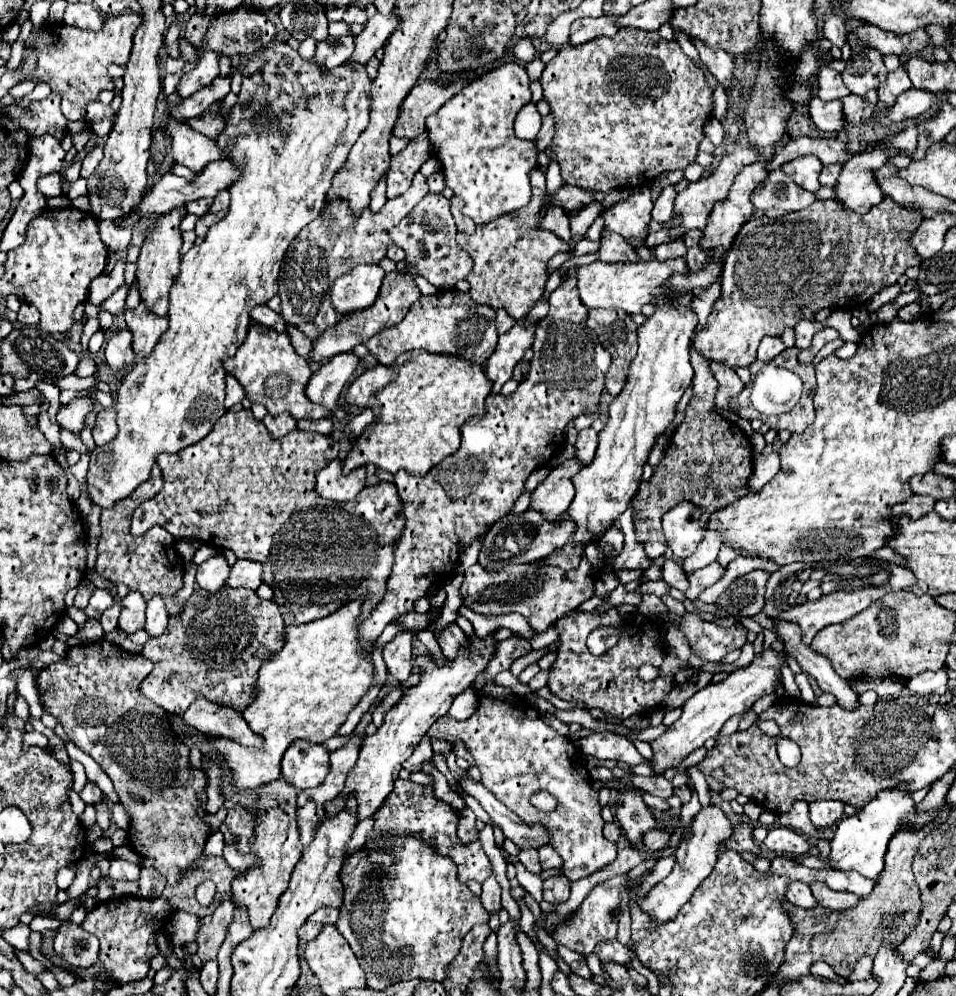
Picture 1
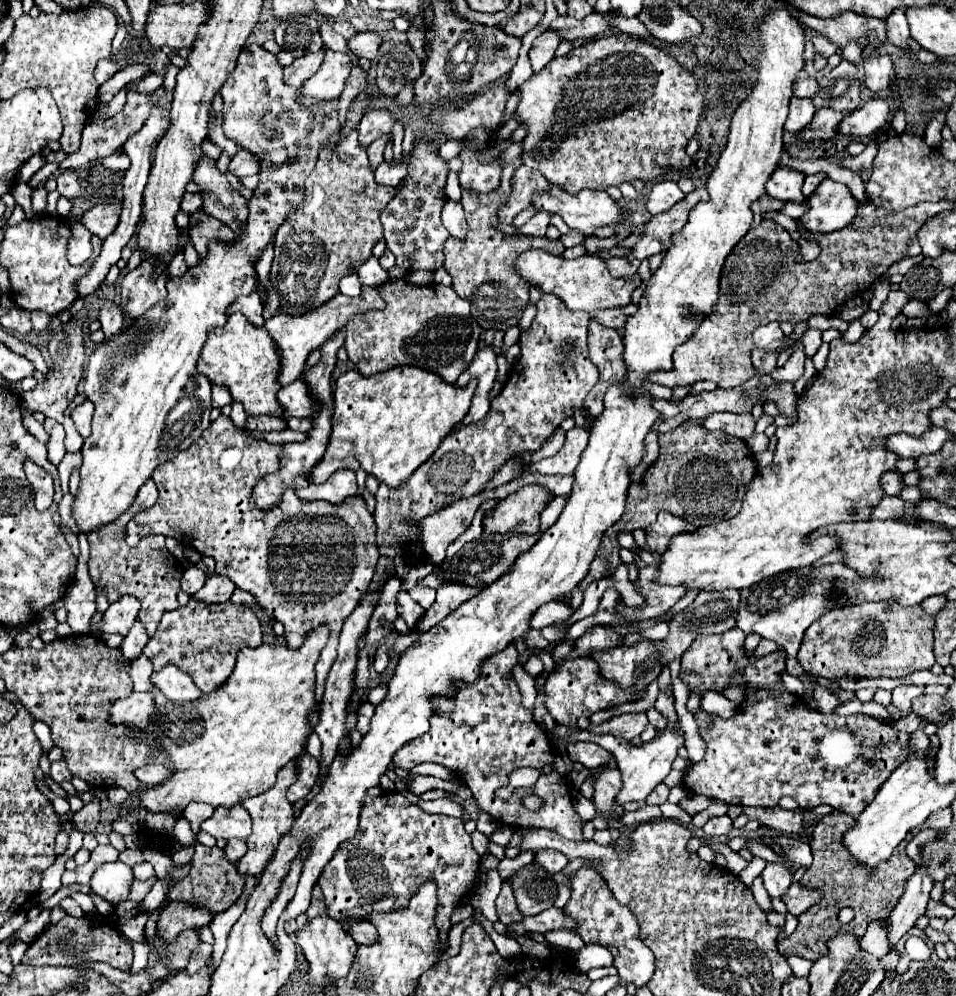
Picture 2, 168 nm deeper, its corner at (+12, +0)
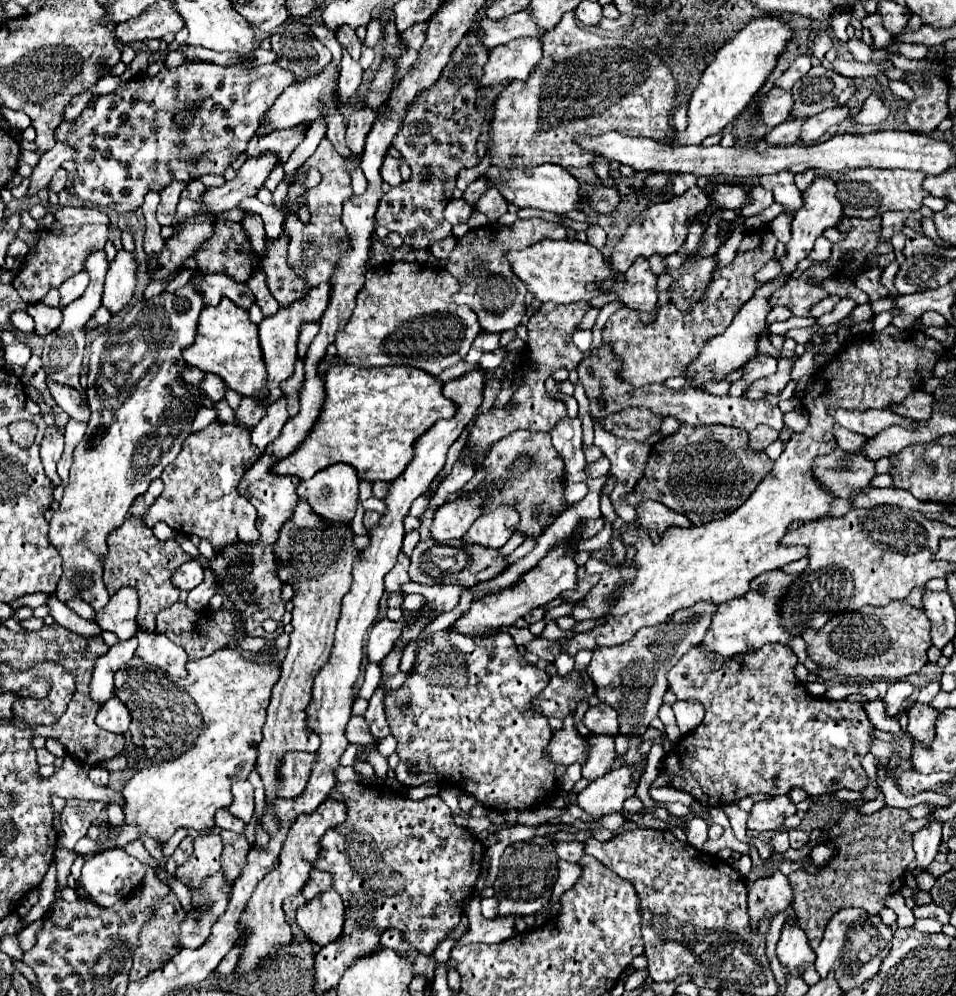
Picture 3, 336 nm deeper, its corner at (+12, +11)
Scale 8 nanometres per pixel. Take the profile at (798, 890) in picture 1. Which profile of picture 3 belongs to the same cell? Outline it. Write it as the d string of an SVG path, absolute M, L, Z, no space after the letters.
M778 830L772 838L770 838L770 846L774 848L774 852L786 852L788 846L788 832L786 830Z

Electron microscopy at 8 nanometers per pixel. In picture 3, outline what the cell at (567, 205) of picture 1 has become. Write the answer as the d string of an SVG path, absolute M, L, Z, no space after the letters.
M490 188L486 190L478 202L474 204L474 210L482 212L484 216L488 216L490 224L494 224L502 214L506 214L506 208L508 208L508 202L500 196L500 192L496 188Z

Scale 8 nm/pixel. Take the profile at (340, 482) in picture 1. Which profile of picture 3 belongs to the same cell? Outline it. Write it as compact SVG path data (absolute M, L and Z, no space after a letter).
M336 464L330 466L318 474L314 474L310 480L302 480L298 486L300 500L308 500L312 512L318 512L318 516L330 520L330 522L352 522L354 512L358 508L358 476L354 468L348 464Z

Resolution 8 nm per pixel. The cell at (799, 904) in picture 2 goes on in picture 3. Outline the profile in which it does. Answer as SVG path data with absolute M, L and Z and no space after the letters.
M772 874L766 878L758 878L756 882L748 882L748 914L752 932L758 932L762 920L770 920L782 910L788 910L794 894L790 882L784 874Z

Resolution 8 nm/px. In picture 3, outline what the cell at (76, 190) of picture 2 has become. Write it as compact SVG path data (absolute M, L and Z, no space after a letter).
M56 170L56 174L52 176L52 180L50 180L50 186L48 186L48 190L52 190L52 192L60 192L60 190L64 190L66 188L66 170Z

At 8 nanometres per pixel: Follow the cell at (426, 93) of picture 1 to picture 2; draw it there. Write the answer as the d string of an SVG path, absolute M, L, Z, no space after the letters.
M370 109L362 117L362 123L358 125L360 145L366 147L366 145L370 145L374 139L378 139L382 135L392 135L392 127L394 127L396 121L400 121L400 119L390 109Z

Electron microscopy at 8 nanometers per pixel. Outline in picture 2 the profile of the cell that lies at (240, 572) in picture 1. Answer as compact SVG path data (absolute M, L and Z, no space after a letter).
M214 573L206 585L196 593L196 599L200 601L208 601L208 603L222 603L222 601L228 601L234 593L236 585L234 581L230 581L228 575L218 575Z

